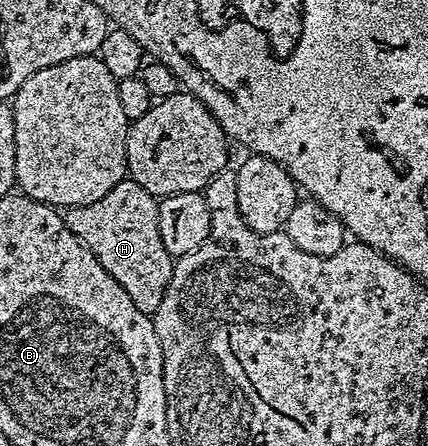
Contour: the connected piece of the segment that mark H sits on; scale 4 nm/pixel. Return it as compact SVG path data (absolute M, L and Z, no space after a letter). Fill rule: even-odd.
M123 180L112 192L100 196L100 200L71 206L64 214L67 228L100 260L104 272L132 296L132 304L136 304L140 312L151 316L160 308L160 300L164 300L175 264L168 248L164 248L164 240L160 240L158 203L159 199L150 194L148 188L140 188L133 180Z

